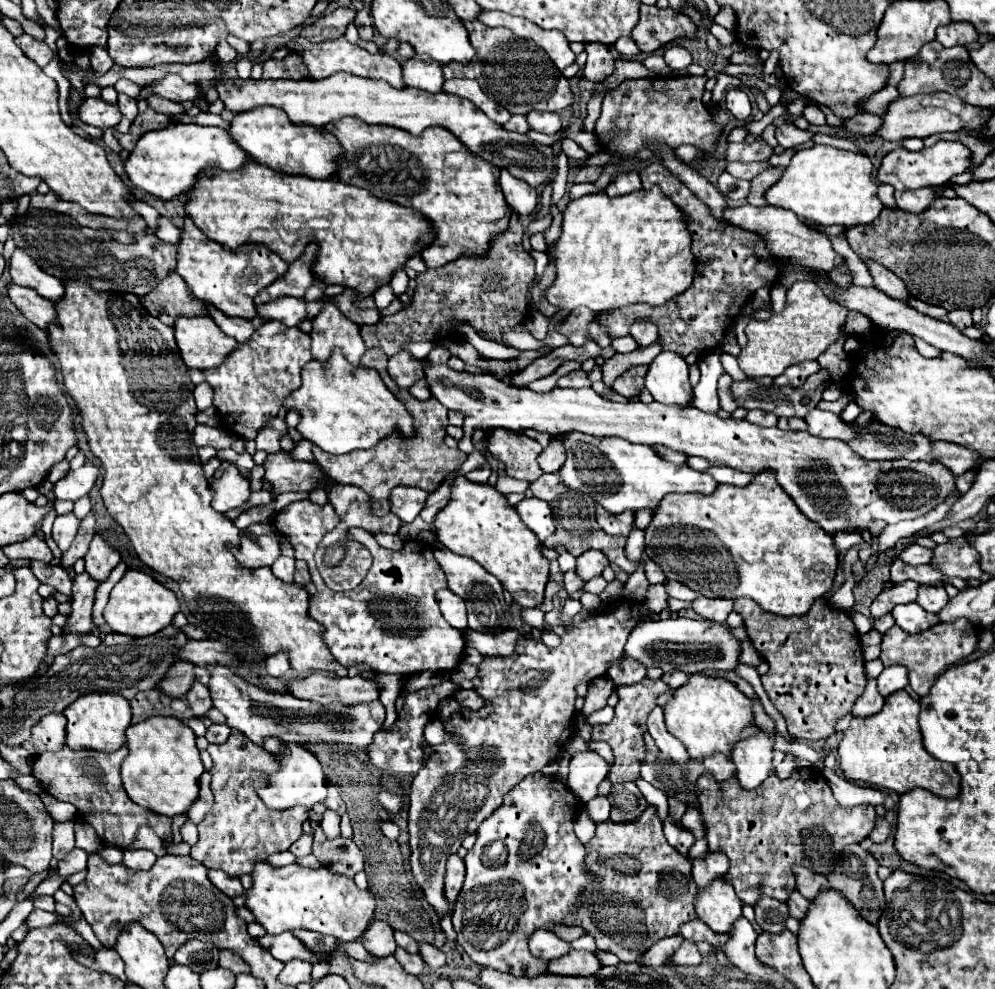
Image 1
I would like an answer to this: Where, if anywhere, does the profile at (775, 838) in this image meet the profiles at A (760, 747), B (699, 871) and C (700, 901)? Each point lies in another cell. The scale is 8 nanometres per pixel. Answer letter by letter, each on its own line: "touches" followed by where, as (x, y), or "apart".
A: touches (754, 787)
B: touches (726, 858)
C: touches (733, 888)

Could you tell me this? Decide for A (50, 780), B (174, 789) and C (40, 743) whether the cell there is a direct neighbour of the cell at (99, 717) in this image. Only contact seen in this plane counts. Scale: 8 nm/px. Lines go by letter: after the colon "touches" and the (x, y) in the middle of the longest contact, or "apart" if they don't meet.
A: touches (93, 750)
B: touches (125, 734)
C: touches (65, 728)

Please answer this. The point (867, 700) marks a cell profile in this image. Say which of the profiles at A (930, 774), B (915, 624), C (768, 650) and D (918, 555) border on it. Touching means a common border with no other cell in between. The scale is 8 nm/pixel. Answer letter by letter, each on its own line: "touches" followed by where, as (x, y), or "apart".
A: touches (872, 713)
B: apart
C: touches (860, 695)
D: apart

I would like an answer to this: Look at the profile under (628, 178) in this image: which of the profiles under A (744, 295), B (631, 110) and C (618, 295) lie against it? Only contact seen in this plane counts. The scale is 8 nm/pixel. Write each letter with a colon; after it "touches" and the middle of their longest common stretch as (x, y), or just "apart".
A: touches (640, 179)
B: apart
C: touches (621, 195)

